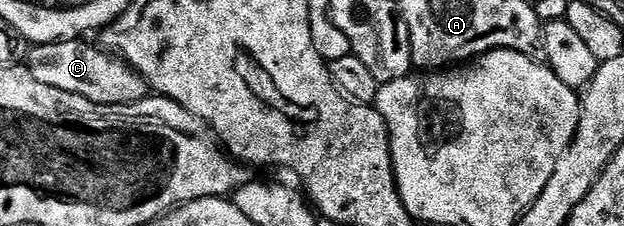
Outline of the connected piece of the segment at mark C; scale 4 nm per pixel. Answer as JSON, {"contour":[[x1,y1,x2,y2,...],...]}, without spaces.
{"contour":[[89,40,34,45,27,55,27,69,39,84,48,84,50,88,83,96,100,106,132,107,132,102,147,94,145,80,128,62,105,50,92,46]]}

